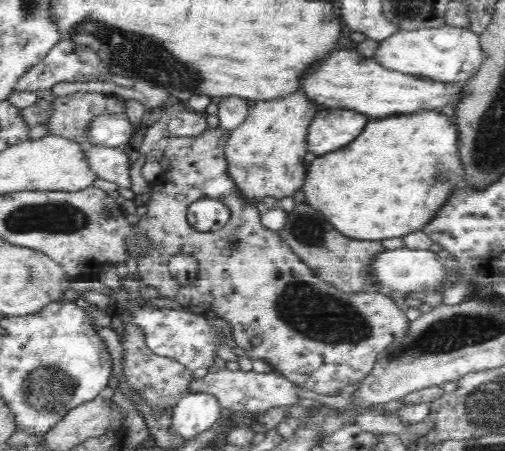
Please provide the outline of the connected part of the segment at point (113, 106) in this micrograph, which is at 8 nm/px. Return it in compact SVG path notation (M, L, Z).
M76 92L57 97L57 111L47 123L51 133L86 141L85 130L92 115L98 113L123 113L124 99L109 97L100 93Z

